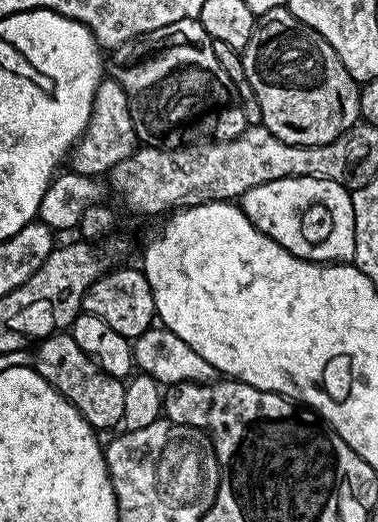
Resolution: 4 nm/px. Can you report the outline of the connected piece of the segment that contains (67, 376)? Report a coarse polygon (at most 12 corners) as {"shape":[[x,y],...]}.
{"shape":[[68,332],[37,343],[32,365],[95,431],[124,416],[127,383]]}

